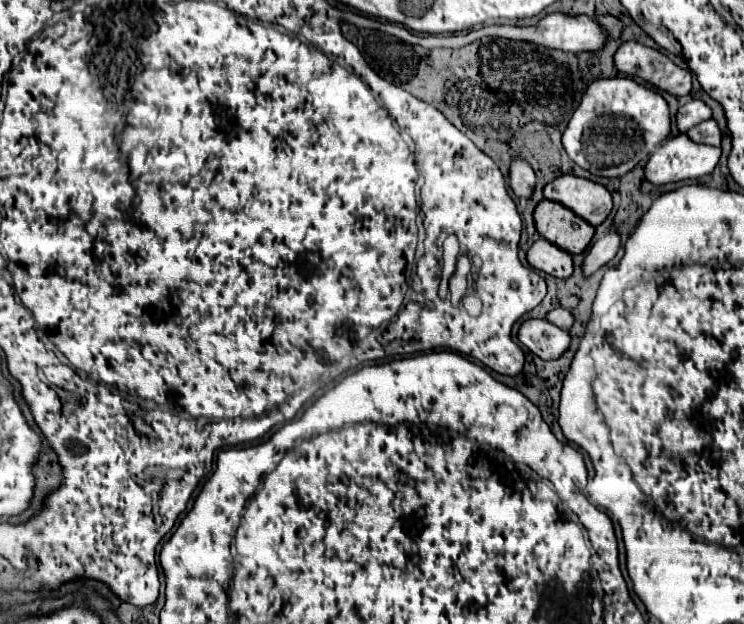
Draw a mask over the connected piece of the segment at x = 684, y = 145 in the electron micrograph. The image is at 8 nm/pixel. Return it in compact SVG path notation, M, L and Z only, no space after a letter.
M677 134L673 138L665 140L663 144L659 144L659 148L653 152L653 156L649 156L649 160L645 164L645 180L659 186L659 184L669 184L669 182L681 182L687 178L701 178L701 176L713 172L713 168L719 162L719 156L721 156L721 148L695 144L693 140L689 140L687 134Z

